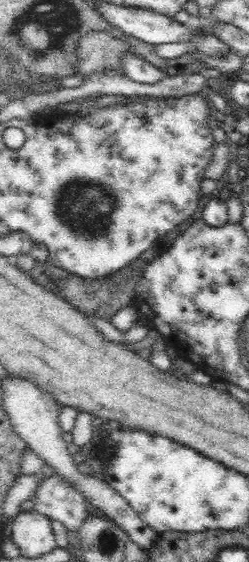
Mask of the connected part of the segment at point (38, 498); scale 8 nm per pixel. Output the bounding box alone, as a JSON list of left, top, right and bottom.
[32,475,89,534]

